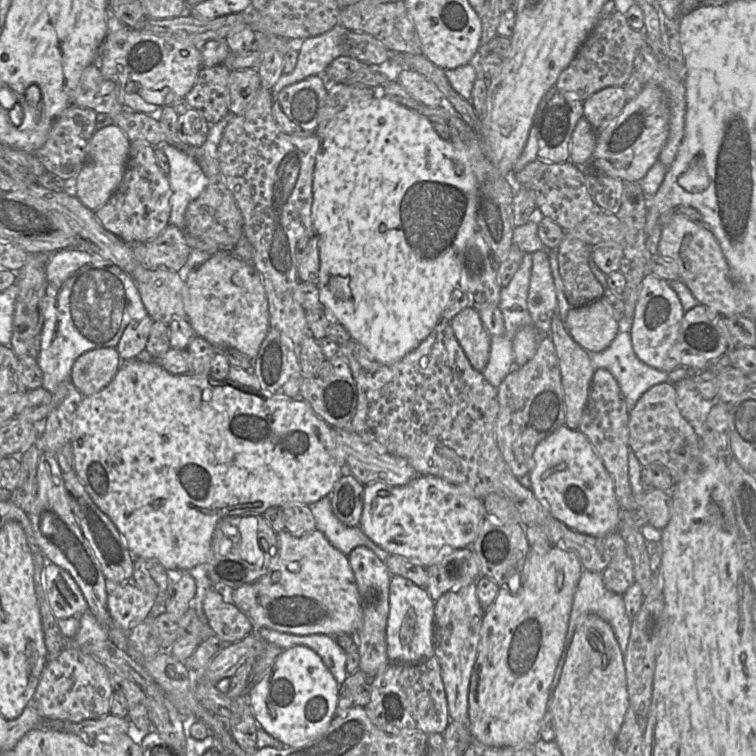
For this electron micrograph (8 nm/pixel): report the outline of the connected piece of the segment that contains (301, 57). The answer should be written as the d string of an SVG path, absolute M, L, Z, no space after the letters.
M340 24L331 30L304 39L298 51L296 67L289 74L282 74L271 90L272 97L286 86L299 82L312 75L323 75L328 65L342 55L343 36L349 31Z

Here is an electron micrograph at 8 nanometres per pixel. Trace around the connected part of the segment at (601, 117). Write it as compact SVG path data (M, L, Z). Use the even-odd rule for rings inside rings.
M623 86L603 88L583 100L583 117L599 133L618 117L627 101Z

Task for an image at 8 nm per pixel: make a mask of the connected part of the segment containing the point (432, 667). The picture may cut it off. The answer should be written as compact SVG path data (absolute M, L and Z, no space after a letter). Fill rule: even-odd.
M436 655L415 664L390 662L380 675L372 678L370 684L370 701L364 708L371 722L386 733L422 731L443 734L451 721Z

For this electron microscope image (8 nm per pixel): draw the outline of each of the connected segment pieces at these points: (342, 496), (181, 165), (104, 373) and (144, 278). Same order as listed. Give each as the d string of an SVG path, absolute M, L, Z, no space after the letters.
M343 476L327 496L335 517L348 527L360 524L364 487L354 476Z
M169 144L153 147L165 154L170 166L167 176L172 191L169 225L184 229L186 208L205 190L208 179L195 158Z
M115 347L93 349L75 360L70 380L83 396L91 396L112 381L121 364Z
M138 264L131 276L153 321L169 324L174 318L186 318L182 297L184 281L177 272L147 269Z

